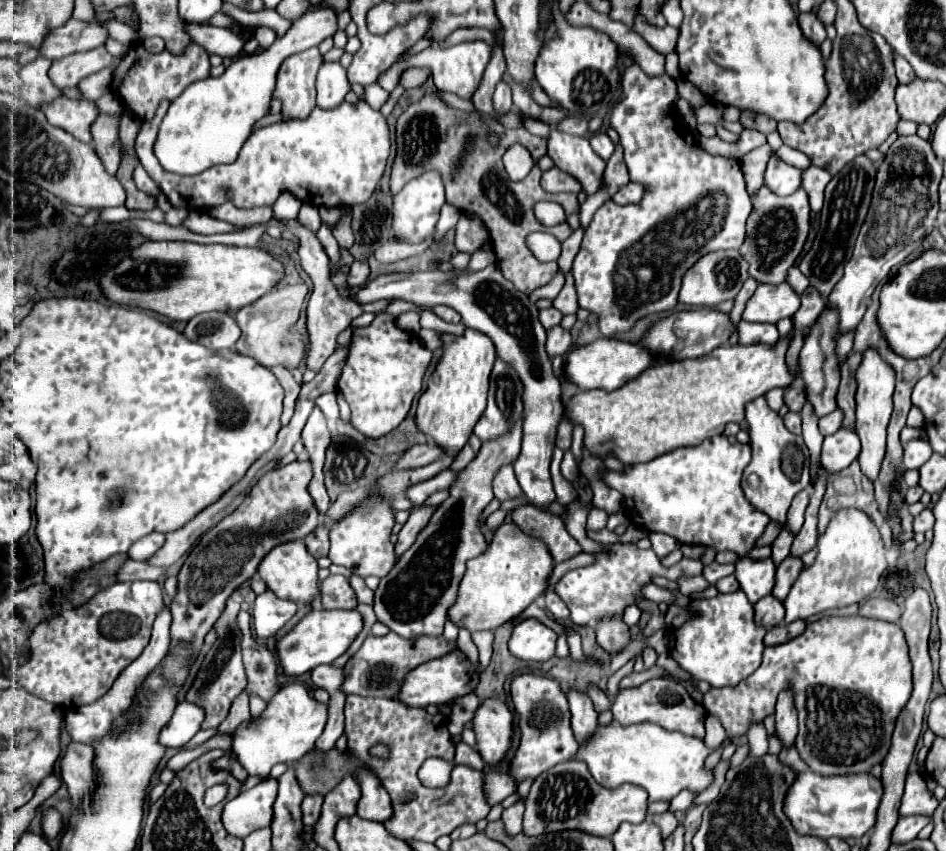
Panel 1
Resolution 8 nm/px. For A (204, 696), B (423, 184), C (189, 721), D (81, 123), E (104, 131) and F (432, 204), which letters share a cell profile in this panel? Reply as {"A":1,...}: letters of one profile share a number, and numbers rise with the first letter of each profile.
{"A":1,"B":2,"C":3,"D":4,"E":5,"F":2}

